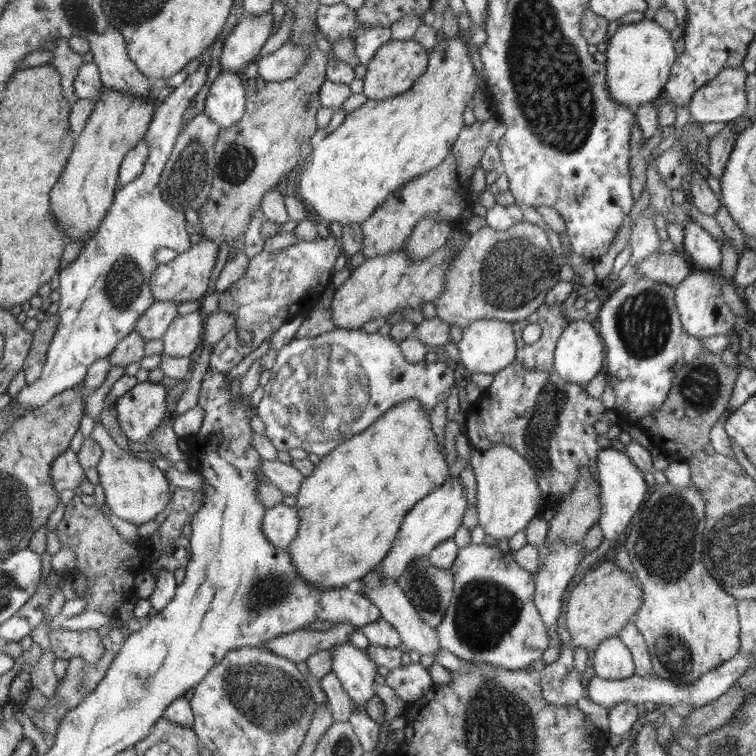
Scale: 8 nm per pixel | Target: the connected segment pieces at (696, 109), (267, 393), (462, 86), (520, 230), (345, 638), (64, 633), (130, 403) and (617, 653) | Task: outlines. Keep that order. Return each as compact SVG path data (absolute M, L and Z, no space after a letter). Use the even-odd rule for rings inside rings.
M743 68L722 69L712 80L701 86L692 95L688 104L691 118L699 123L706 122L729 122L747 112L746 102L746 77L747 73Z
M336 328L314 338L294 338L278 351L274 367L265 375L264 397L255 409L262 420L265 436L276 450L301 448L307 453L323 457L336 446L360 432L363 432L392 406L406 400L418 400L422 410L430 416L430 411L438 402L446 402L451 388L456 384L456 374L452 365L441 358L430 363L423 359L418 363L405 360L399 342L390 335L366 333L362 329L348 330Z
M444 36L443 41L438 41L429 51L428 66L425 72L405 93L392 98L383 98L382 100L367 99L359 108L347 113L342 124L317 144L312 152L312 163L310 166L301 166L299 169L300 182L298 184L300 184L300 189L296 194L299 194L305 203L310 204L314 214L320 216L326 224L331 222L340 222L343 225L350 224L351 222L361 224L361 222L366 221L374 212L374 209L381 205L395 190L398 190L401 186L404 186L422 173L432 170L448 157L455 140L465 126L464 117L462 117L464 116L464 108L472 102L474 92L478 90L477 81L475 69L472 61L470 61L464 41L460 36L454 38Z
M524 220L506 230L496 230L486 225L470 234L455 254L442 292L434 302L437 317L450 326L460 326L462 329L482 319L511 324L524 320L543 305L547 292L560 281L562 263L544 229L538 225Z
M338 623L325 632L301 629L267 640L260 648L295 663L304 662L317 651L330 649L338 643L350 642L350 635L356 631L359 631L359 628L348 623Z
M54 630L49 632L51 650L57 659L70 660L82 657L88 662L98 662L104 654L104 645L97 631Z
M147 381L136 384L117 399L117 420L129 440L147 444L153 432L164 426L169 414L167 397L168 392L163 386Z
M605 638L594 651L595 674L606 680L624 680L634 675L630 649L618 638Z

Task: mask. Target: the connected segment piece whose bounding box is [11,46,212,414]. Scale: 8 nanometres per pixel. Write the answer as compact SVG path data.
M212 46L197 58L201 62L200 67L194 73L189 74L180 86L173 88L169 96L162 102L154 105L155 114L145 134L149 154L144 168L138 178L115 192L114 200L109 211L100 221L97 233L94 233L93 237L85 242L84 247L79 250L78 256L66 268L59 271L60 287L57 289L60 293L60 305L57 311L58 324L50 347L48 347L46 363L43 366L41 376L34 383L24 386L18 396L14 397L11 402L12 413L16 414L19 409L24 410L23 414L32 412L33 409L45 406L54 396L74 387L82 386L89 366L99 359L110 356L118 342L121 342L136 328L136 323L142 313L145 313L146 309L155 301L155 296L150 288L150 277L159 265L154 257L156 250L172 248L172 250L181 253L191 247L194 238L186 231L186 224L188 224L186 217L184 217L184 213L174 210L167 202L164 202L159 182L169 156L174 150L177 137L183 128L182 115L184 110L190 107L190 102L195 100L196 94L206 84L211 51Z

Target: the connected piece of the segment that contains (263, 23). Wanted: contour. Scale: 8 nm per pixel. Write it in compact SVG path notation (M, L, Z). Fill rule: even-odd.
M268 12L253 17L244 14L225 38L220 55L221 71L238 72L256 61L262 47L273 33L273 14Z

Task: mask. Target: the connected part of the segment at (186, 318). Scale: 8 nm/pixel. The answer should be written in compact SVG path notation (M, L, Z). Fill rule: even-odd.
M200 310L175 316L161 338L164 355L181 358L198 352L202 346L204 318Z

